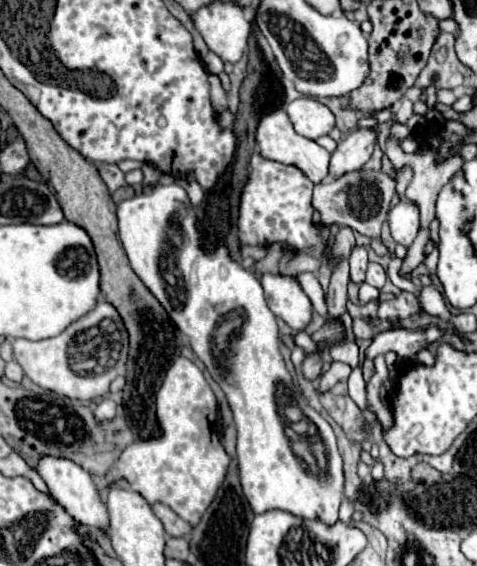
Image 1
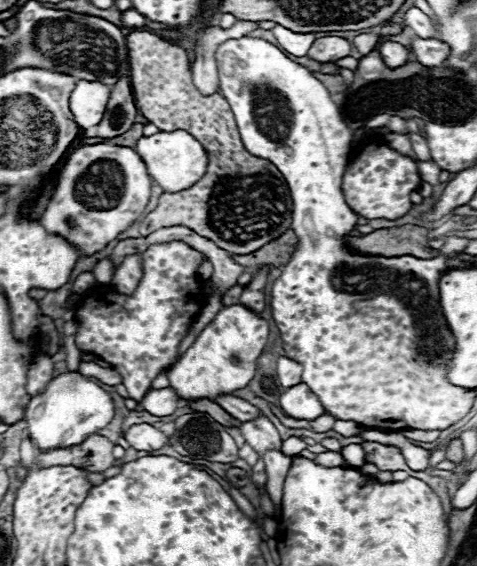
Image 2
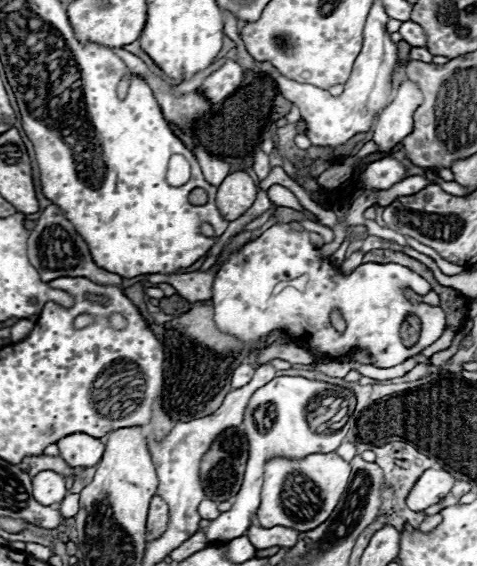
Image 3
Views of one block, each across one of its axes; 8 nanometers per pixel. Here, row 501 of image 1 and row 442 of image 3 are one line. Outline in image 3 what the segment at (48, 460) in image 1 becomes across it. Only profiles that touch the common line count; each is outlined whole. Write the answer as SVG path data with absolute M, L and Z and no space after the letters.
M68 434L60 438L56 444L60 450L60 456L72 468L96 466L104 452L104 444L98 438L92 438L88 434Z

